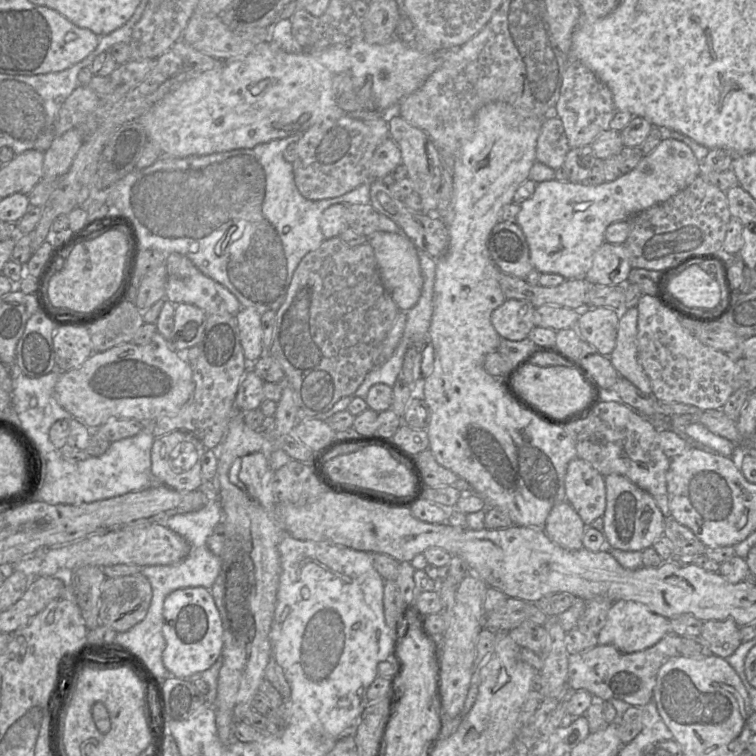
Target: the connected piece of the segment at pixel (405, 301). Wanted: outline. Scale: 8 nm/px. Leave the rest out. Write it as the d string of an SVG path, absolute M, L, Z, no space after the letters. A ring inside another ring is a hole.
M379 230L368 236L368 243L373 248L383 285L390 293L398 309L407 312L419 300L424 283L418 259L418 250L403 233L390 233Z

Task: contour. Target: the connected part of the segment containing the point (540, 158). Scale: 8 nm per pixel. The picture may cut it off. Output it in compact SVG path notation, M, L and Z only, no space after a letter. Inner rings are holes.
M555 113L545 116L536 143L536 161L556 170L570 150L562 121Z

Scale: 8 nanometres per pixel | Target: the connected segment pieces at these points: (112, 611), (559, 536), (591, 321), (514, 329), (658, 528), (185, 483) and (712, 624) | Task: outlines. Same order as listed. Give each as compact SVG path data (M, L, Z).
M141 573L106 578L99 598L99 623L117 633L142 621L150 606L152 588Z
M565 500L551 509L543 530L562 548L578 550L583 547L584 525L578 513Z
M584 308L575 328L599 354L609 357L615 347L619 318L620 312L612 308Z
M506 299L491 314L491 323L500 337L510 341L521 341L528 337L535 326L535 307L526 300Z
M623 475L604 476L606 508L603 514L603 534L607 544L623 551L642 551L664 535L664 520L654 498Z
M171 432L154 439L151 449L151 472L155 483L163 483L177 491L197 490L203 484L202 458L206 449L188 432Z
M732 620L703 622L700 636L708 642L713 655L726 659L742 643L740 627Z

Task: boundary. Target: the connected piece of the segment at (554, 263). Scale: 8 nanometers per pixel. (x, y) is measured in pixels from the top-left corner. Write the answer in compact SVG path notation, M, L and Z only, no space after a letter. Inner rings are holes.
M662 139L629 173L599 185L562 182L556 179L536 184L531 197L520 204L516 223L522 229L530 261L539 273L559 274L565 280L585 277L596 250L605 242L606 228L664 202L701 175L701 163L682 141Z

